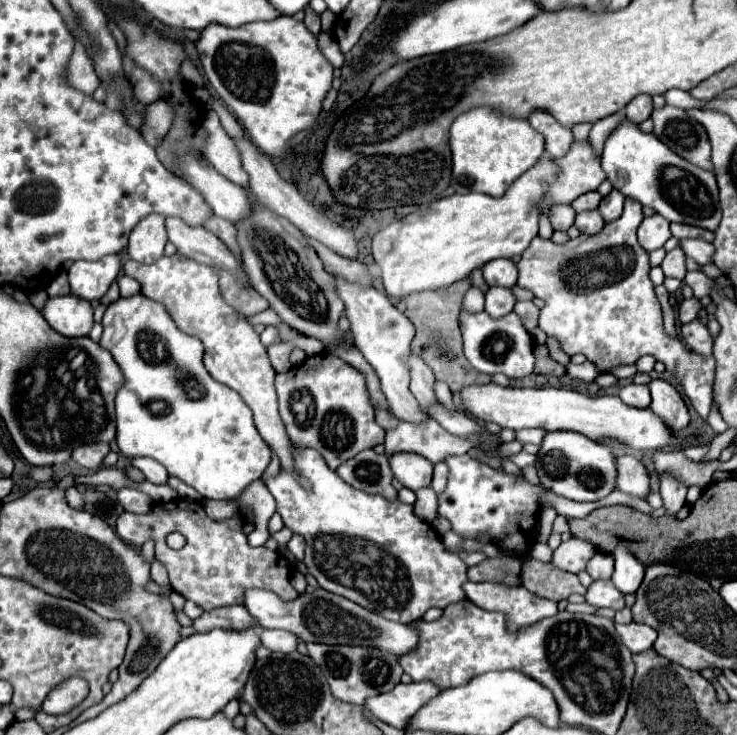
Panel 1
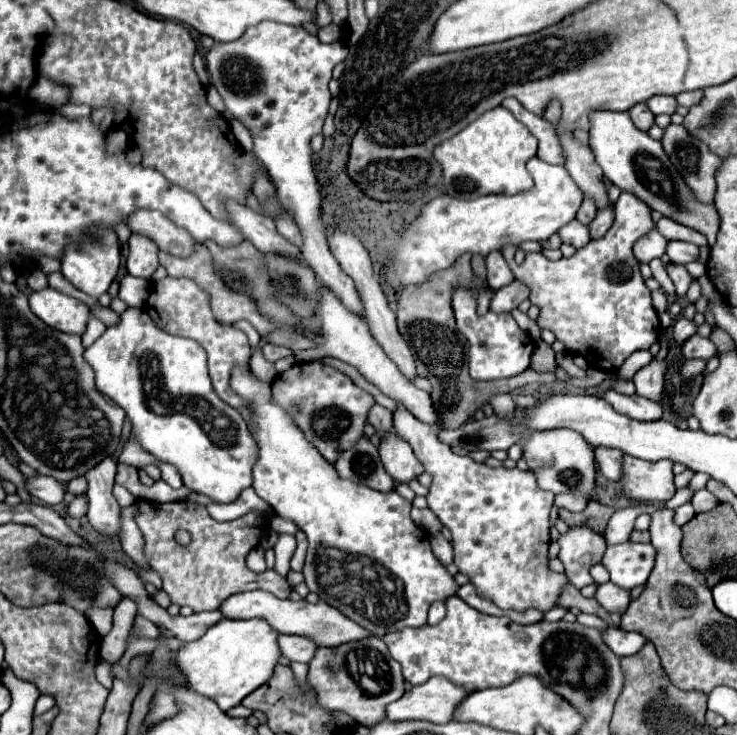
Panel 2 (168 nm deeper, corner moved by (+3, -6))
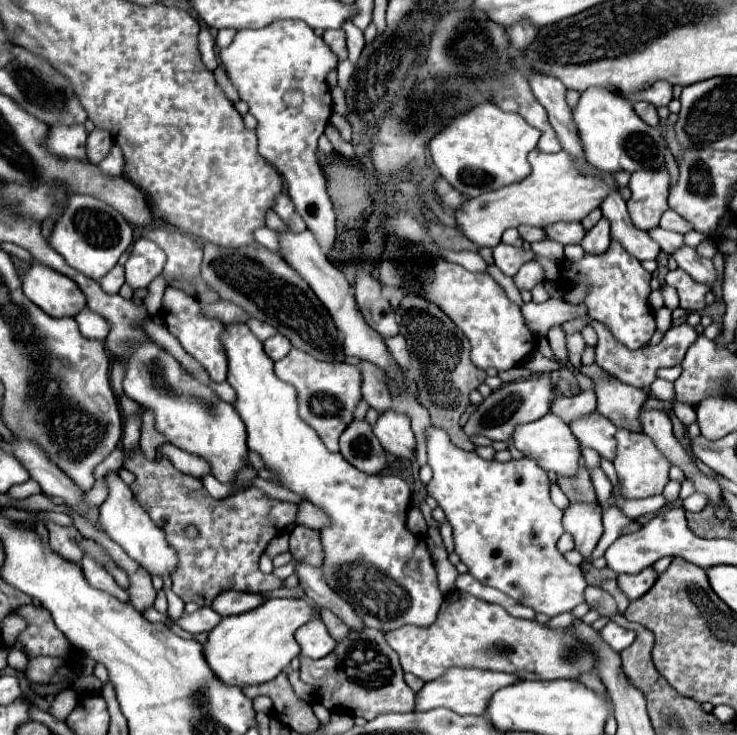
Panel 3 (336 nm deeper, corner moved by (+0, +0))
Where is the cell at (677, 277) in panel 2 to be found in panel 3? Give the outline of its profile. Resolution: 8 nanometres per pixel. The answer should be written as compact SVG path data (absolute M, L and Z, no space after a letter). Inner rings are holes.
M675 269L669 271L665 277L667 285L673 285L679 291L679 307L687 309L687 311L699 311L705 309L705 295L709 293L709 285L705 283L697 283L693 277L689 277L683 269Z

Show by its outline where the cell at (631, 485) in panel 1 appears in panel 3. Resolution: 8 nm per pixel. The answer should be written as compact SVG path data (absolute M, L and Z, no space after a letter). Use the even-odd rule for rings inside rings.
M599 413L583 415L571 421L571 431L579 439L581 447L593 447L601 457L613 459L615 453L615 431L617 427Z

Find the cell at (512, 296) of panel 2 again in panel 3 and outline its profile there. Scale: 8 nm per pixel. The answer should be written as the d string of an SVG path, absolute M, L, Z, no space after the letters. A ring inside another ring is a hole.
M529 261L525 267L519 269L519 273L515 275L515 285L519 289L533 289L537 283L543 283L545 277L545 269L537 263L537 261Z

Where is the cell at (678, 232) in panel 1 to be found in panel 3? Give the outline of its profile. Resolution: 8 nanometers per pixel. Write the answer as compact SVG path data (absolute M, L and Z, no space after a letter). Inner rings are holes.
M667 209L667 211L663 213L659 227L669 229L669 231L675 231L675 233L687 233L687 231L691 231L691 225L689 225L681 215L673 213L671 209Z

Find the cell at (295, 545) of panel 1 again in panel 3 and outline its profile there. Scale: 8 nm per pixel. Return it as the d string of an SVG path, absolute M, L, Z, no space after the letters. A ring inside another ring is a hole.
M295 525L295 529L289 535L289 551L293 557L301 557L301 561L309 561L311 565L321 567L323 565L323 545L321 545L321 533L313 531L303 525Z

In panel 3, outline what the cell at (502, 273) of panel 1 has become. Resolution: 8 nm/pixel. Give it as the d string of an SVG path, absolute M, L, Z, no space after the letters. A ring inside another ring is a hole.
M499 243L495 249L493 249L493 257L495 257L495 265L505 273L505 275L515 275L521 265L525 265L527 261L531 261L535 255L531 251L525 251L525 249L519 249L519 247L511 247L511 245L505 245L505 243Z

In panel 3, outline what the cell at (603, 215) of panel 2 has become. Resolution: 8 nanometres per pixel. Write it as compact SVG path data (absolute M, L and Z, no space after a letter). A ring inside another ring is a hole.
M603 217L591 231L587 231L587 235L581 241L581 247L585 249L585 253L605 253L609 249L611 243L611 233L609 233L609 221Z

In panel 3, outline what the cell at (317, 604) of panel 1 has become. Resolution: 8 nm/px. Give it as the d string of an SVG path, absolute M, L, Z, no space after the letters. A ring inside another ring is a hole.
M225 591L213 599L211 609L215 609L221 617L229 617L229 615L239 615L239 613L251 611L261 603L263 603L261 595L241 593L241 591Z

